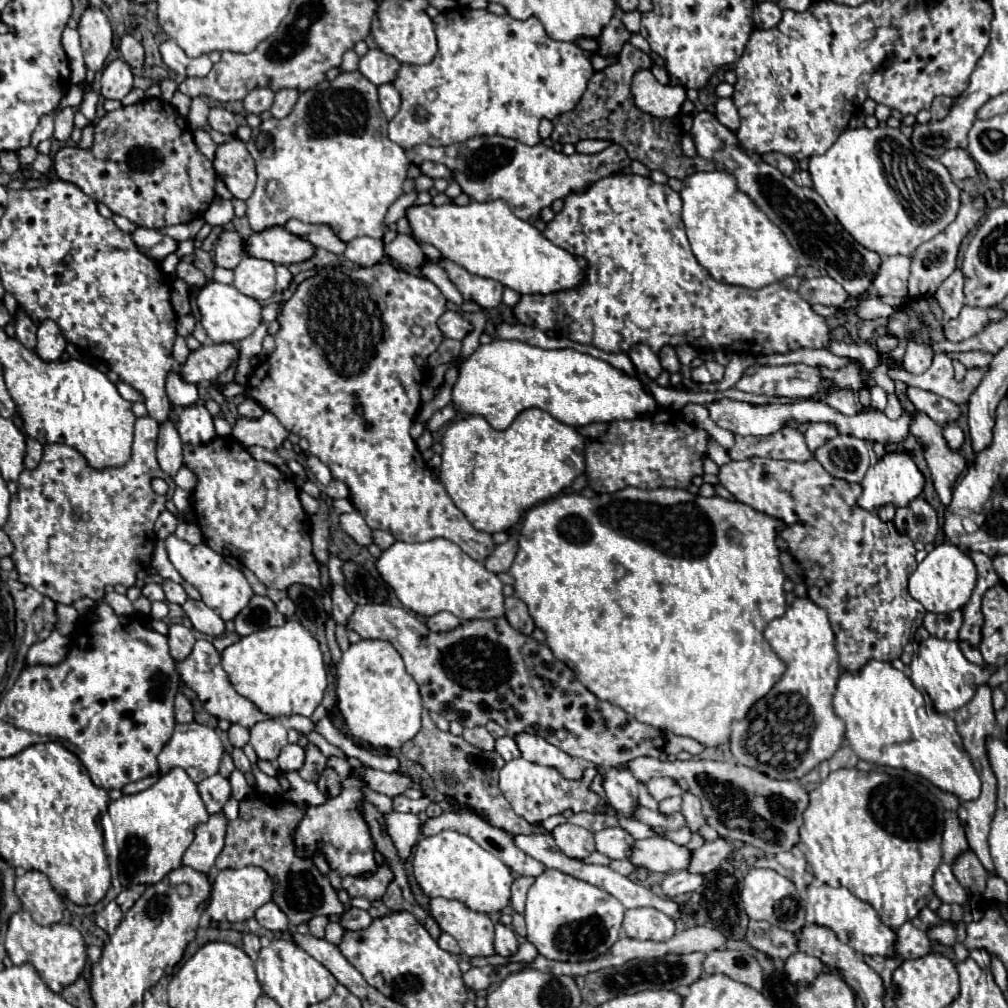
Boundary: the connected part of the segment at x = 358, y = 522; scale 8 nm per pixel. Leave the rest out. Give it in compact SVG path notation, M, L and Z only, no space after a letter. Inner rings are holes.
M358 511L340 515L340 525L356 543L360 543L364 547L372 543L372 529L366 525L366 521L360 517Z

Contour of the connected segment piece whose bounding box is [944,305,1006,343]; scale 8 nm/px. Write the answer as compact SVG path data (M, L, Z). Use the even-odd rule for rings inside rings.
M964 305L960 315L956 319L950 319L944 323L944 335L948 341L964 341L983 331L988 323L1004 319L1006 313L1000 307L992 309L976 309Z

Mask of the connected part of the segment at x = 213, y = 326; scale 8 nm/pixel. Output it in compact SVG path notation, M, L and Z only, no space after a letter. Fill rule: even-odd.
M208 281L204 287L200 287L200 291L196 295L196 305L200 311L202 327L212 343L238 343L240 339L252 335L254 329L260 325L262 305L256 299L242 295L232 285Z

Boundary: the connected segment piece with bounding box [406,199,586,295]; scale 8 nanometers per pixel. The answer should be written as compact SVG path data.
M502 199L486 203L470 201L468 205L446 203L440 207L432 203L410 205L406 219L416 241L434 245L446 259L464 267L468 273L496 279L520 295L574 289L586 273L586 261L582 257L552 245L538 229L518 219Z

